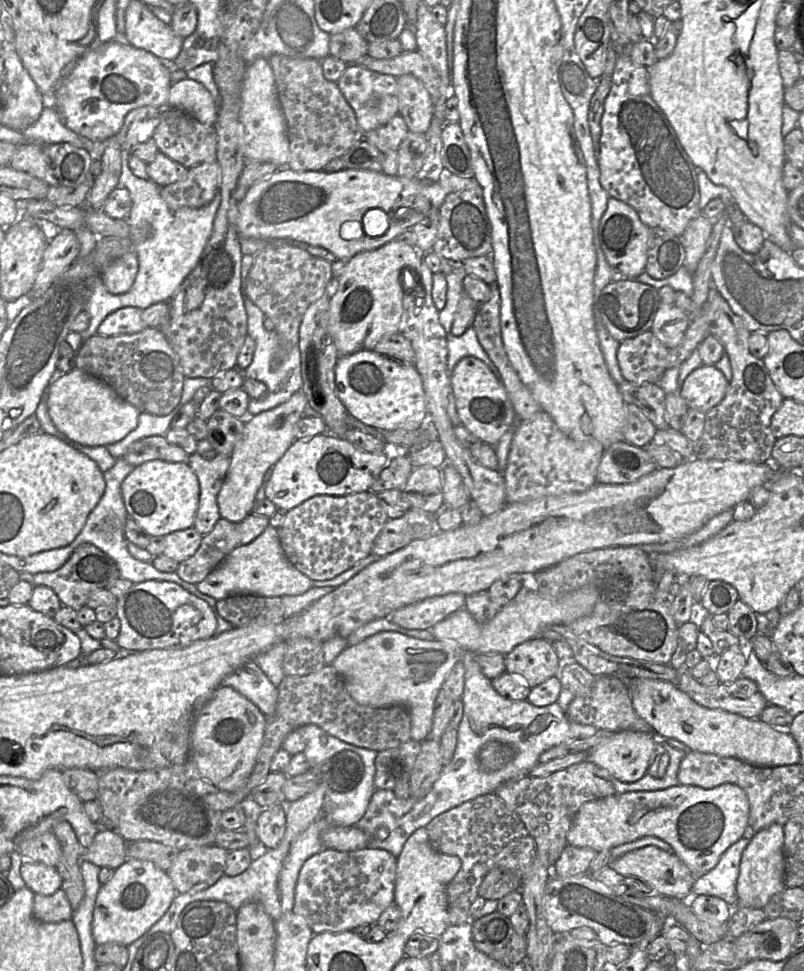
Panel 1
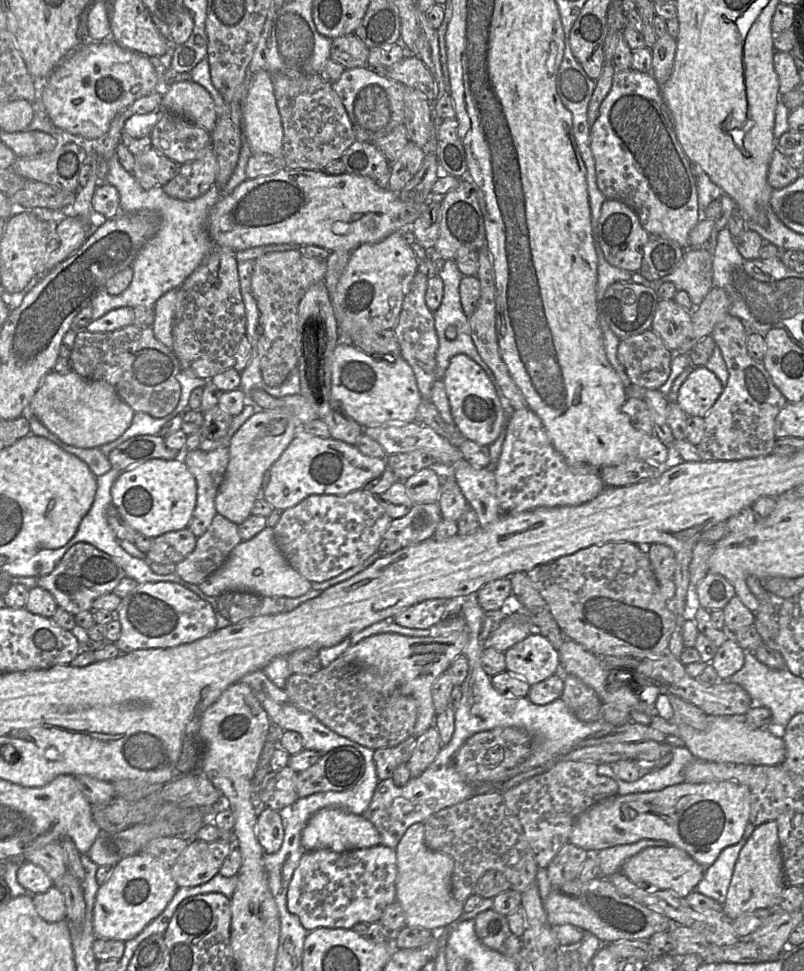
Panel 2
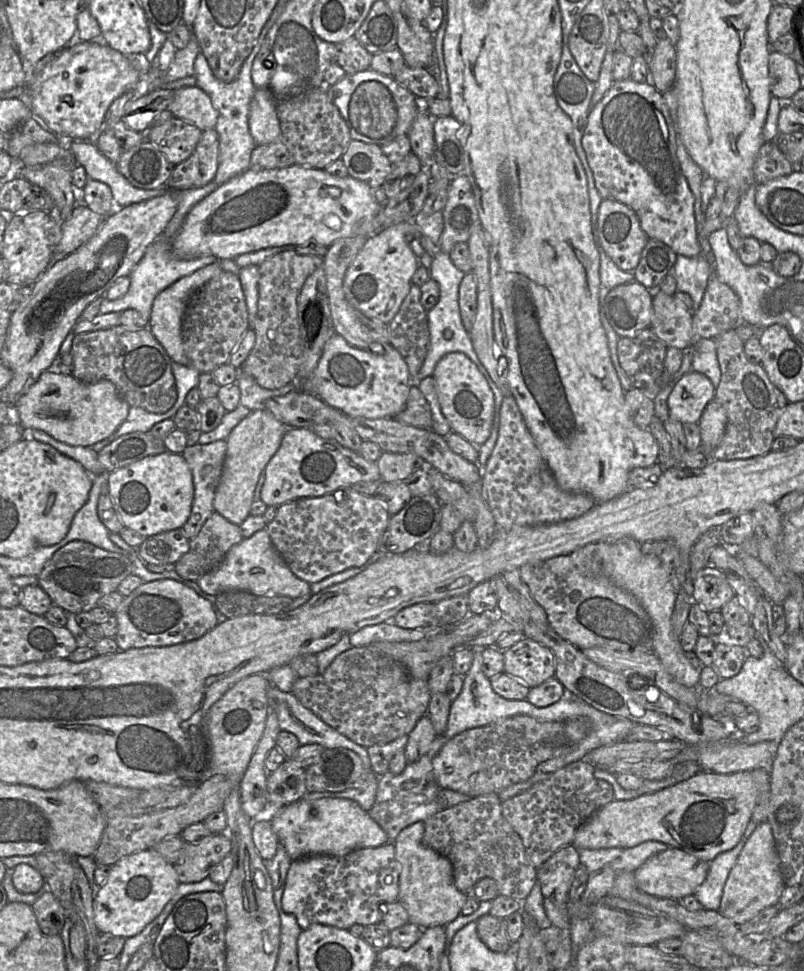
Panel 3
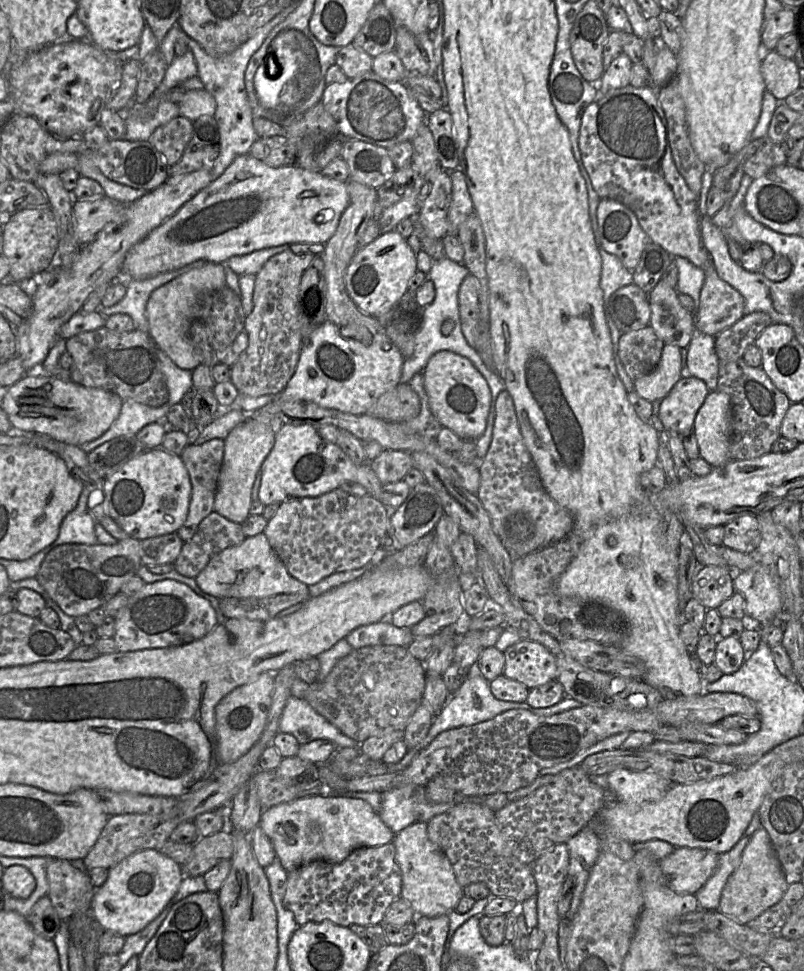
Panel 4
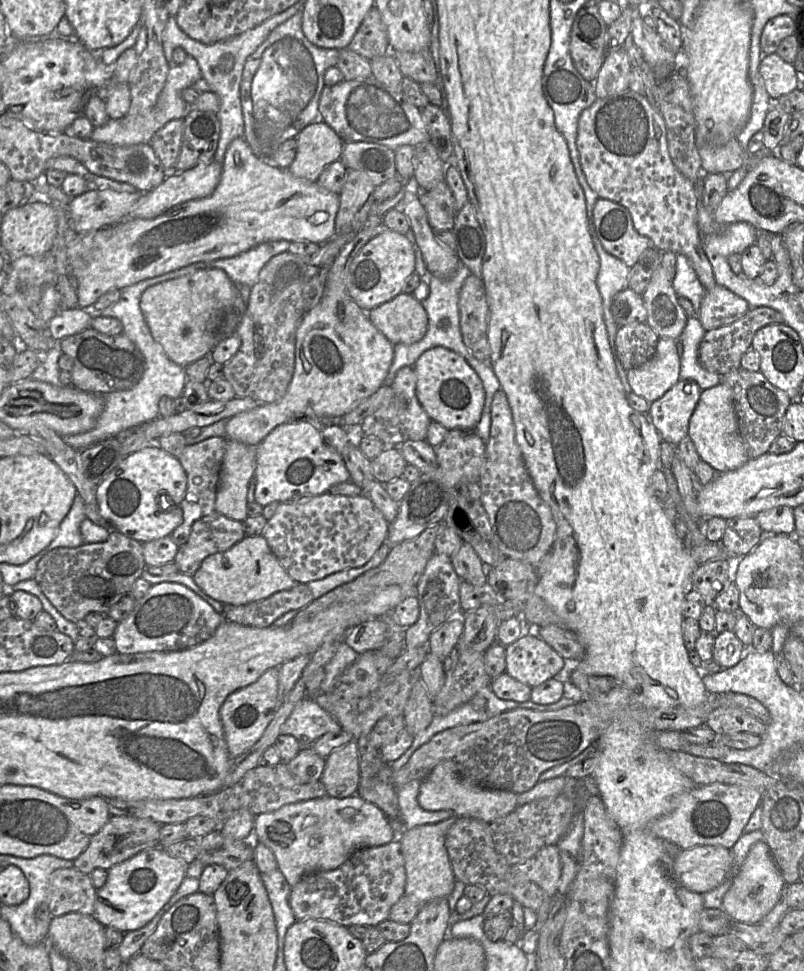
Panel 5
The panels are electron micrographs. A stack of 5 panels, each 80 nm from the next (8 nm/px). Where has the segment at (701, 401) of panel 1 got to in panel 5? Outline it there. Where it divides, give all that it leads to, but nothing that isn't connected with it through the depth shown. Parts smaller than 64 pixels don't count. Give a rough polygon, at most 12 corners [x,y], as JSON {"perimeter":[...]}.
{"perimeter":[[679,380],[650,404],[647,416],[663,441],[677,446],[702,389]]}

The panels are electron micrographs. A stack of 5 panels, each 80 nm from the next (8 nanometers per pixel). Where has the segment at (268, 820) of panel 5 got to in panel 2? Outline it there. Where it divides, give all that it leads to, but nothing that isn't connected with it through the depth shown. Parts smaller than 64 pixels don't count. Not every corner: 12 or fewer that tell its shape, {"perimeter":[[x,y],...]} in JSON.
{"perimeter":[[327,807],[302,832],[306,852],[380,845],[362,815]]}

